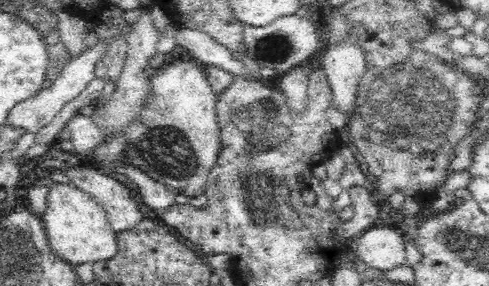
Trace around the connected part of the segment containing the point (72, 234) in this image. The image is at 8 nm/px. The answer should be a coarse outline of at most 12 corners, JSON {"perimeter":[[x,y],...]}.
{"perimeter":[[54,183],[40,217],[49,248],[73,266],[117,254],[104,207]]}

